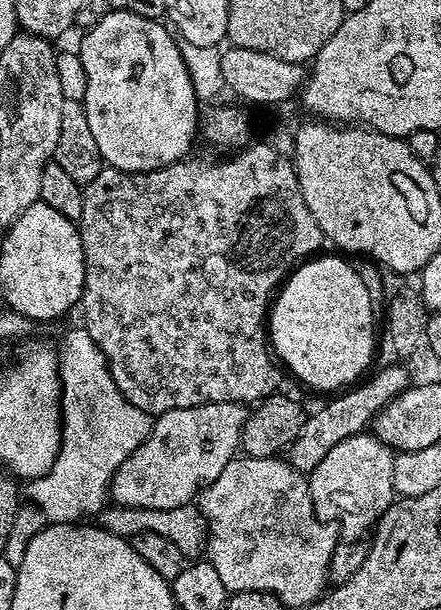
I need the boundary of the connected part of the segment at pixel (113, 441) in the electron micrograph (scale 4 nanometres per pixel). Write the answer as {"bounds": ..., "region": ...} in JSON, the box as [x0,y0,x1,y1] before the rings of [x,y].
{"bounds":[25,328,153,524],"region":[[[78,328],[79,330],[71,330],[63,338],[63,354],[58,355],[57,361],[59,364],[59,380],[61,383],[61,445],[59,448],[59,455],[55,457],[54,464],[49,468],[47,474],[41,475],[39,478],[32,478],[26,483],[25,494],[31,497],[31,502],[40,510],[41,513],[47,517],[48,523],[54,524],[56,522],[69,522],[72,524],[78,523],[80,520],[87,520],[92,516],[98,515],[104,509],[105,503],[109,498],[109,491],[111,489],[111,481],[117,472],[117,468],[121,468],[123,461],[130,456],[139,445],[142,444],[149,436],[151,431],[151,424],[153,421],[152,415],[147,414],[141,408],[137,408],[133,404],[129,404],[129,400],[125,400],[125,396],[117,388],[117,384],[113,380],[113,376],[107,367],[105,356],[101,352],[101,348],[97,348],[97,344],[93,344],[93,336],[89,336],[89,332],[85,328]]]}

